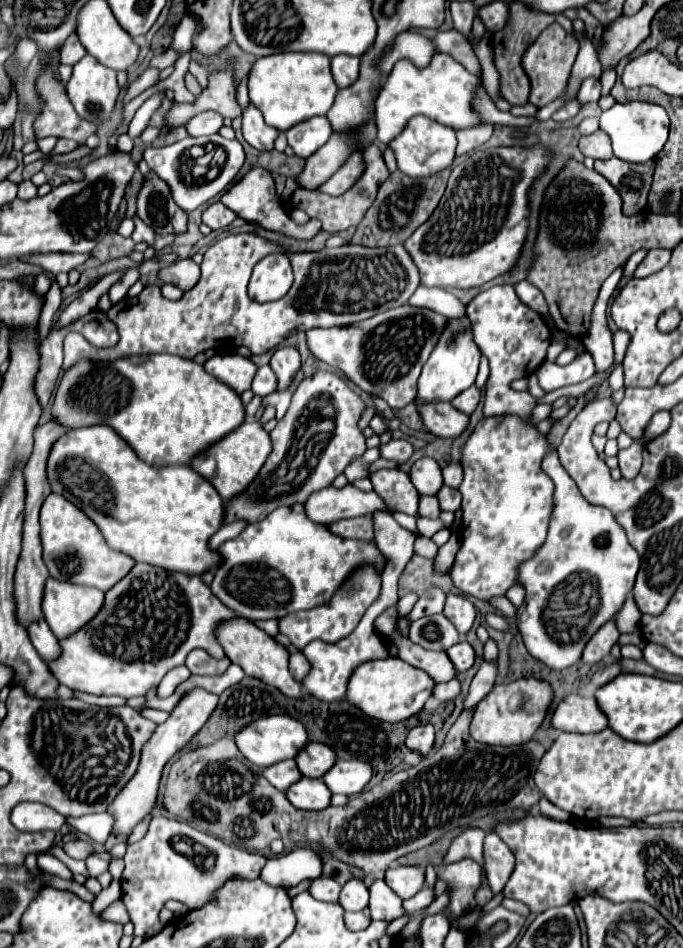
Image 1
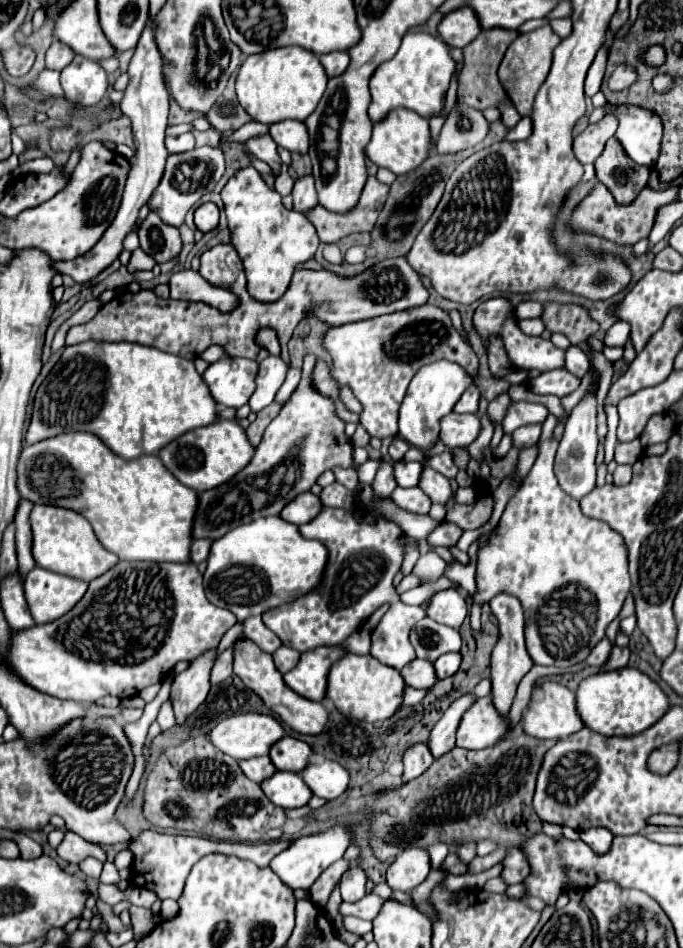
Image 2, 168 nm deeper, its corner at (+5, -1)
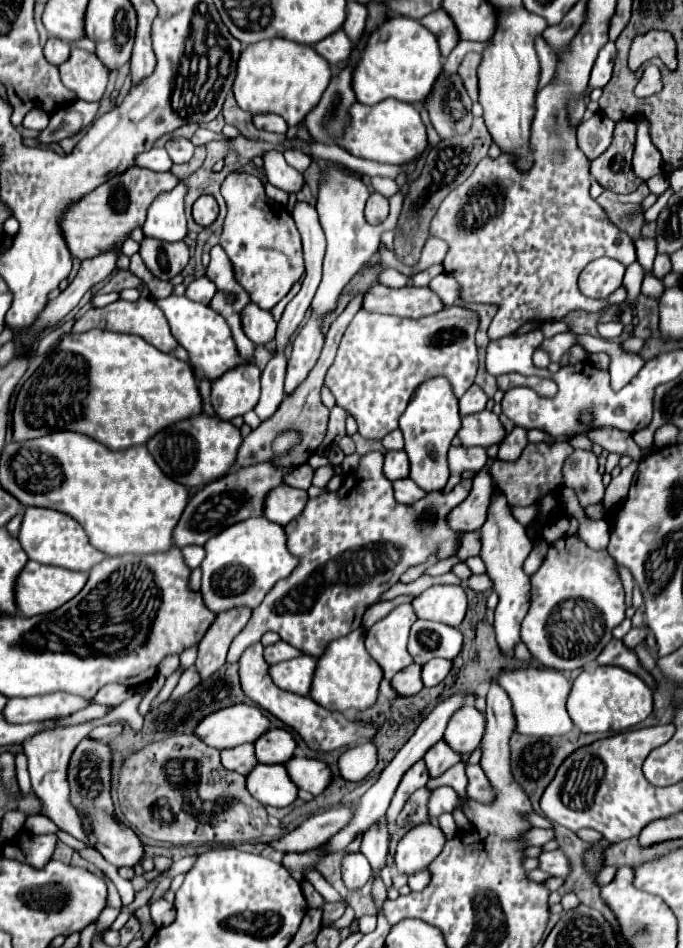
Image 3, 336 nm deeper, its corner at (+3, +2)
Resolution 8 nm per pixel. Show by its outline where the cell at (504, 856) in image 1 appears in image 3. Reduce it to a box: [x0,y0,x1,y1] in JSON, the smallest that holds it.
[538,851,568,877]

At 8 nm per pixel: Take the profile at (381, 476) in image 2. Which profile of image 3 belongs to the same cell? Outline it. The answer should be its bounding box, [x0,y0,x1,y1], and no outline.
[226,451,472,663]

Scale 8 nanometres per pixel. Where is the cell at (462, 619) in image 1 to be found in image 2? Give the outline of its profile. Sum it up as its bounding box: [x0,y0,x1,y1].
[426,588,468,628]

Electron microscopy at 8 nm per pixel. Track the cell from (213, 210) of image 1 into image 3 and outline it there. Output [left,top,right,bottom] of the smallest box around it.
[192,195,218,227]

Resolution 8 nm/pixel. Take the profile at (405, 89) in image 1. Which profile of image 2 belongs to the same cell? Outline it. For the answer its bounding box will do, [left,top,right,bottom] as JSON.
[368,32,456,120]

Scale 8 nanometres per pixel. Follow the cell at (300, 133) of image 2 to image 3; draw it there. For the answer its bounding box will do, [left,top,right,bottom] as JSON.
[254,113,288,135]

